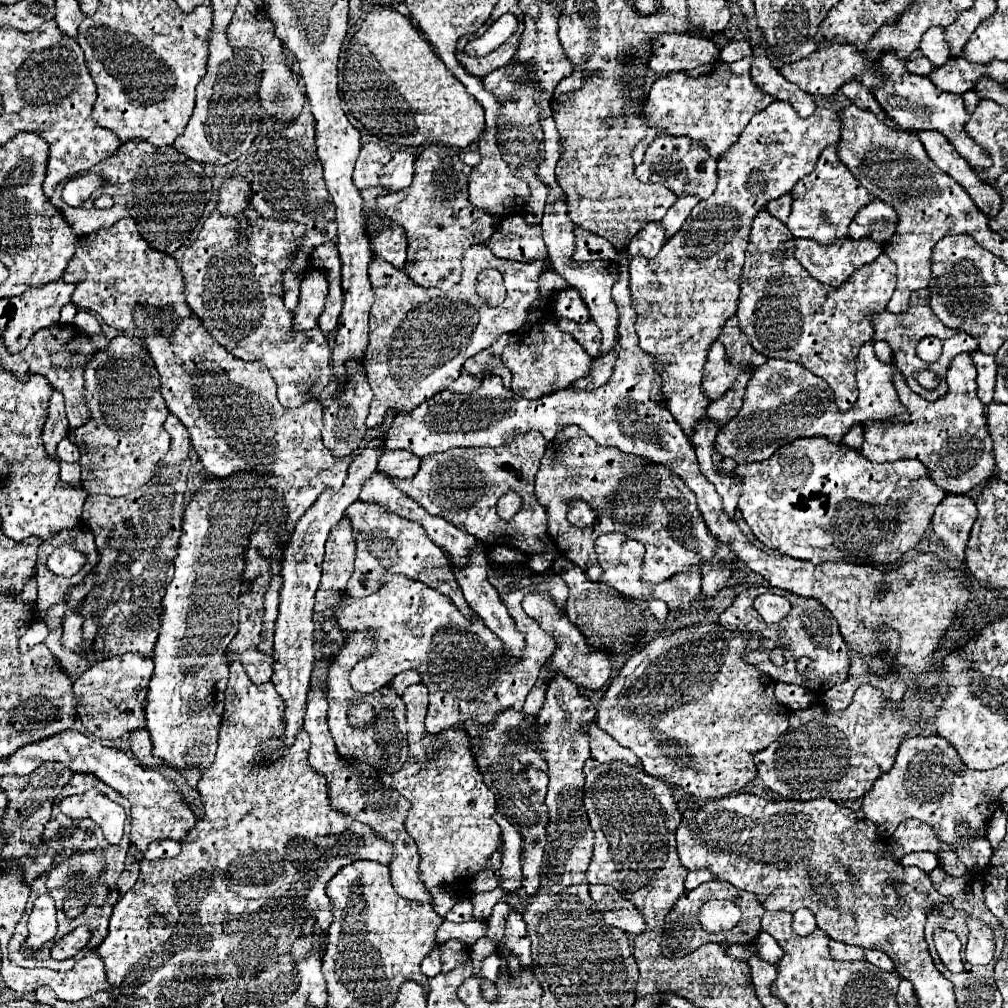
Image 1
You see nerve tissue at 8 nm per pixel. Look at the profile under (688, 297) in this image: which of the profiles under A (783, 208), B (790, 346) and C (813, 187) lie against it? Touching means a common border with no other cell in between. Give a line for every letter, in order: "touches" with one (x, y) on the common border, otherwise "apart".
A: touches (775, 198)
B: touches (745, 259)
C: touches (813, 167)

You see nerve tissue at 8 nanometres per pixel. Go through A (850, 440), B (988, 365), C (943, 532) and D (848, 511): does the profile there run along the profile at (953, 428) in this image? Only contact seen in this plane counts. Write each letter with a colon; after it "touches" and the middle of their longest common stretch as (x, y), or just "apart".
A: touches (863, 436)
B: touches (975, 380)
C: touches (956, 494)
D: touches (906, 458)

